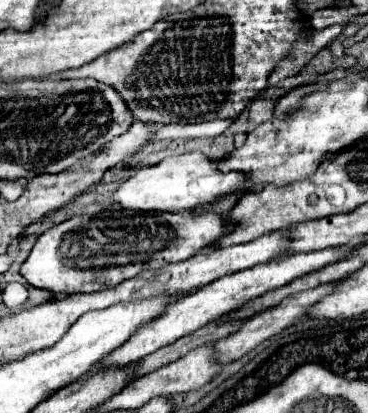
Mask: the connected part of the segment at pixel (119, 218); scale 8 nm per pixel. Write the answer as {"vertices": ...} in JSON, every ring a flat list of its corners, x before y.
{"vertices":[[106,209,96,215,72,217,44,231,32,247,32,253,20,267,20,275,36,289,66,289,62,273,78,273,78,291,114,287,136,277,144,269,162,269,162,265,186,261,210,243,218,241,232,227,220,215,202,213,138,213,126,209]]}

